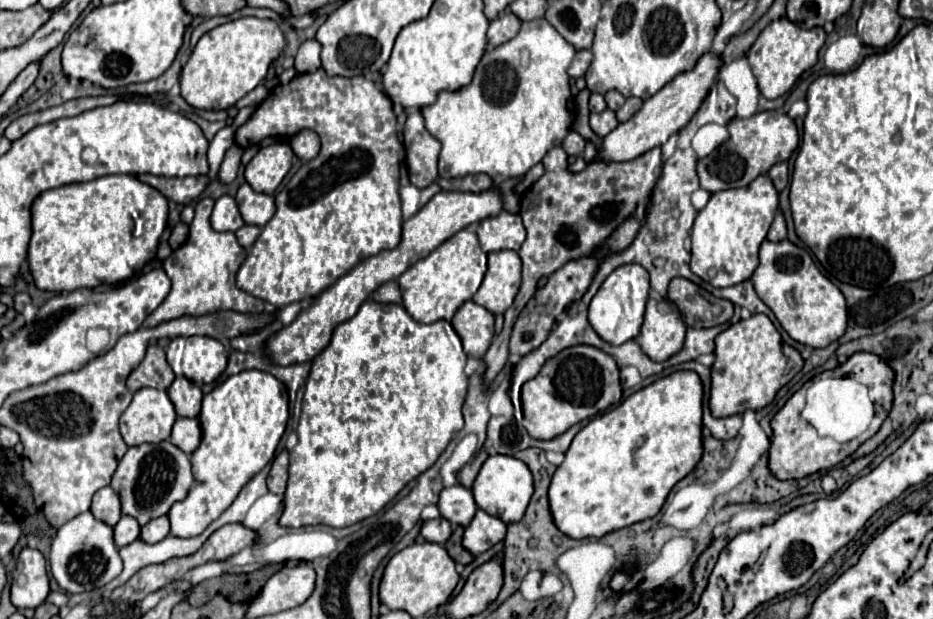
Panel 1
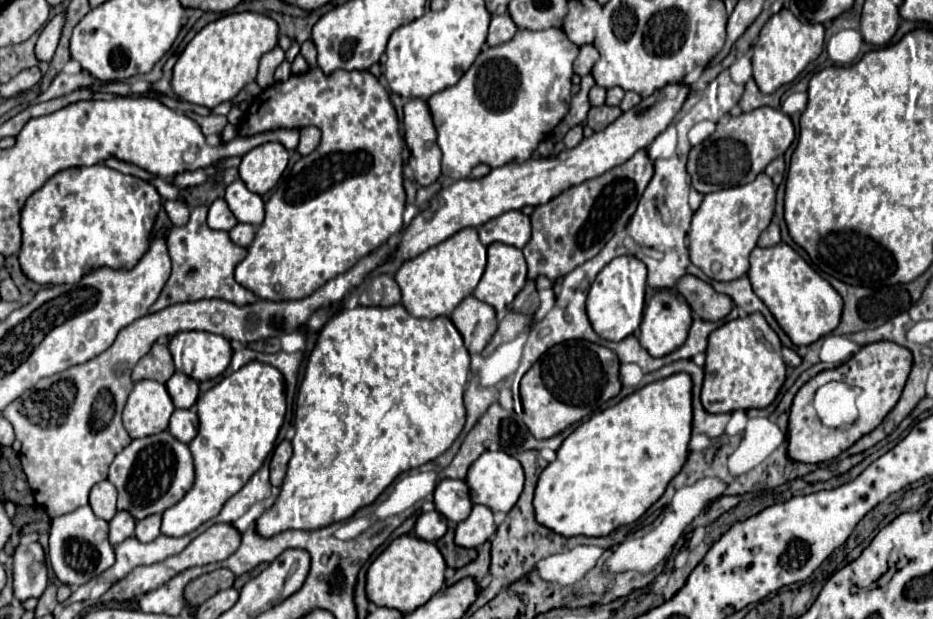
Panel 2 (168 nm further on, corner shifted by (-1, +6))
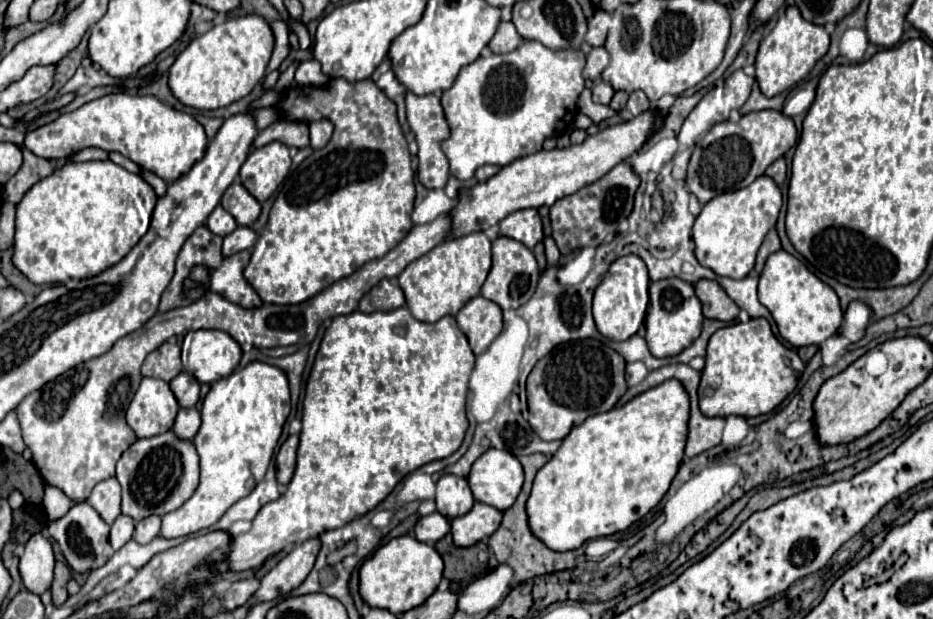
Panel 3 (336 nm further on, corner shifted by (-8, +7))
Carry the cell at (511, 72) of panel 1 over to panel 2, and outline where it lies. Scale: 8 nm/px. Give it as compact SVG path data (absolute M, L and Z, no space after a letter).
M517 29L511 41L483 49L457 85L429 97L427 103L437 129L437 145L443 151L443 175L449 175L451 179L467 179L471 169L481 163L489 167L525 163L537 145L561 123L569 111L573 61L577 53L579 47L565 37L563 29Z

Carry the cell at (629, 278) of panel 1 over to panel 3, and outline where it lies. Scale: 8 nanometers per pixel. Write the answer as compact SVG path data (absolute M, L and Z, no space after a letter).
M630 254L612 262L594 292L594 322L602 336L610 340L628 340L638 332L648 308L648 284L648 268L638 256Z

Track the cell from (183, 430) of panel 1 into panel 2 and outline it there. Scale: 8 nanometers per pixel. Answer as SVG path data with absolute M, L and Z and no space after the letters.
M175 409L169 421L169 433L181 443L191 443L197 435L199 419L195 409Z

